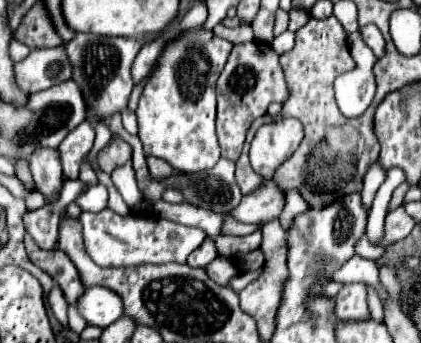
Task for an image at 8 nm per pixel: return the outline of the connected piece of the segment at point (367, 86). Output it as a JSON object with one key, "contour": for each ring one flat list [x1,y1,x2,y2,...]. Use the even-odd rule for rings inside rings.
{"contour":[[358,32,348,36,352,58,356,60,356,68,352,72,340,74,334,82,336,104,346,118,356,118,366,112,372,104,376,92,376,80,372,74,372,66,376,64,374,52,364,44]]}

